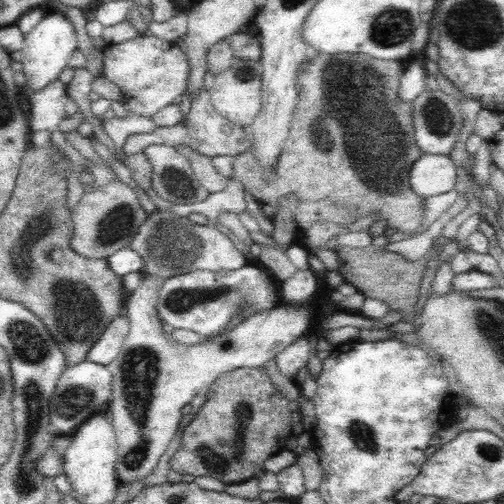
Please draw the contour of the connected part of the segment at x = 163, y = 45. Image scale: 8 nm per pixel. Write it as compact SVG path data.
M139 34L136 38L131 38L118 44L109 44L102 50L102 53L104 77L112 81L122 91L122 101L128 104L130 111L139 116L152 118L162 108L173 104L174 100L181 97L186 90L185 86L187 85L189 73L186 53L178 47L175 41L168 42L154 35L145 36Z

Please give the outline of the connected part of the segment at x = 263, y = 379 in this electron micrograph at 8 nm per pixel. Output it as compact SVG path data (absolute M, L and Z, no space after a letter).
M266 365L258 368L232 369L221 374L208 388L206 402L196 418L183 430L181 444L169 460L170 468L180 474L212 476L224 484L256 478L256 471L264 470L263 462L286 448L286 439L293 434L290 423L290 400L274 387Z

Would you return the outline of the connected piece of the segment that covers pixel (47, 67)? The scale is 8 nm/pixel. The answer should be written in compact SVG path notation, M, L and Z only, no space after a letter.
M50 10L28 34L25 34L24 46L21 48L21 63L28 91L41 92L50 82L59 80L59 74L68 67L68 60L76 49L76 33L71 21L60 12Z

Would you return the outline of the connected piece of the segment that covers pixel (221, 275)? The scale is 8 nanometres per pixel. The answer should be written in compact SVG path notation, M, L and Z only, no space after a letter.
M254 264L236 270L194 269L169 276L160 287L156 310L164 324L172 328L193 330L206 338L218 334L240 307L250 303L250 313L263 313L279 304L281 282L270 279Z

